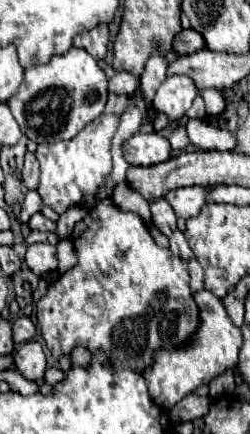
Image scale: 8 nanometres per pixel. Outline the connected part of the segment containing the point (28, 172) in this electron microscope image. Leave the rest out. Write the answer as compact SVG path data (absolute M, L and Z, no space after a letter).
M33 152L25 154L25 166L23 166L23 182L29 190L37 190L39 186L39 162Z

